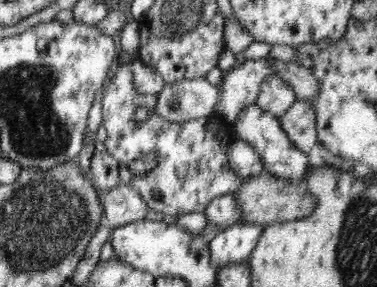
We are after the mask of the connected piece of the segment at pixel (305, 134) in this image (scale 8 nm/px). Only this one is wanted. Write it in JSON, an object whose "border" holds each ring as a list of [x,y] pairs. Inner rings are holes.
{"border":[[[297,99],[293,107],[280,115],[279,120],[290,141],[308,155],[310,149],[318,143],[316,114],[310,103]]]}

